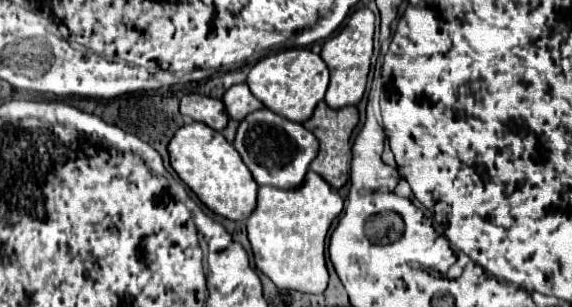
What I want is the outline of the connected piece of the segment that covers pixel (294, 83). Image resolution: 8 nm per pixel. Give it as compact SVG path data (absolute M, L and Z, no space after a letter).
M291 48L259 60L251 68L247 76L247 84L251 92L265 104L265 108L291 122L303 124L325 96L329 84L329 70L319 54L307 48Z

